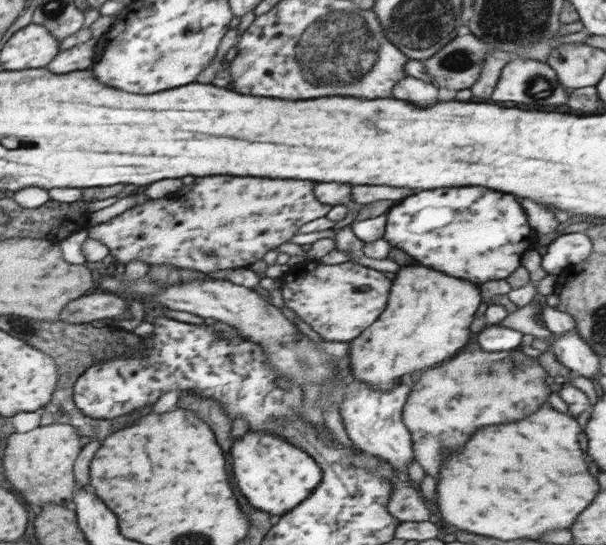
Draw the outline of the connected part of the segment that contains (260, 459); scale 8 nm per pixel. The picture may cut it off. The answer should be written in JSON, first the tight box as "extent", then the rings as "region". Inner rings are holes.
{"extent":[232,430,323,515],"region":[[[249,430],[232,447],[234,473],[240,491],[252,507],[270,515],[284,515],[300,505],[320,483],[323,473],[319,464],[305,451],[271,431]]]}

